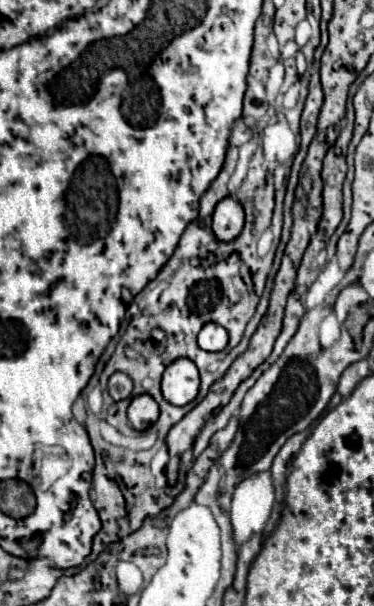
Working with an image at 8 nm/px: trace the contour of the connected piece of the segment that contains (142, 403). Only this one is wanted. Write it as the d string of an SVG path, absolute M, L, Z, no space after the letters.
M148 394L134 396L128 406L128 418L130 418L134 430L138 430L138 432L148 430L158 420L158 414L160 414L158 404Z

